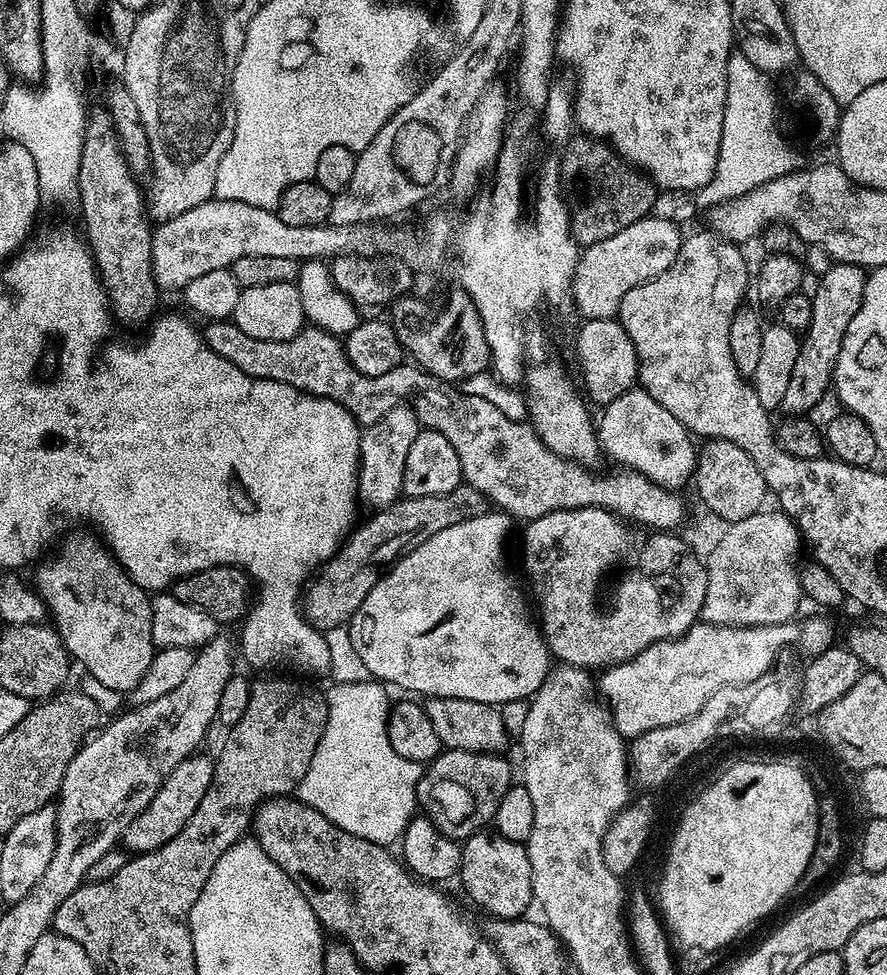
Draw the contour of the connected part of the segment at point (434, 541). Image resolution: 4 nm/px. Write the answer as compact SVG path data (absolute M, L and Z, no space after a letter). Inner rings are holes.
M485 510L466 522L458 522L458 526L449 526L446 530L434 534L434 538L422 542L422 546L418 546L418 550L410 550L410 554L401 556L380 577L379 582L374 586L374 590L370 590L370 594L366 594L362 606L358 606L358 610L346 625L350 634L350 642L354 642L354 650L358 653L358 658L362 658L369 677L375 678L388 686L397 684L398 687L405 688L408 691L405 693L415 694L420 698L430 696L466 698L470 702L482 702L493 706L503 706L515 700L528 700L539 690L550 671L550 663L548 664L550 653L548 644L544 641L544 634L540 630L540 625L533 617L532 620L528 617L528 604L524 601L524 596L520 593L520 588L516 585L511 570L508 569L508 531L512 527L514 527L513 521L505 512Z

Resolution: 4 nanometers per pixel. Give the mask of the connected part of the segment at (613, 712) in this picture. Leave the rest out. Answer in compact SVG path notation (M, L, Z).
M812 616L801 624L789 622L774 626L718 626L697 622L690 630L686 630L677 640L657 640L642 654L630 658L621 664L613 664L611 668L601 671L598 676L598 692L605 696L606 707L612 718L612 725L618 734L625 738L641 736L643 732L658 730L662 726L674 726L702 710L706 698L726 686L754 682L754 678L762 678L772 669L783 648L797 644L809 657L817 656L827 648L833 647L836 632L828 620L820 616Z

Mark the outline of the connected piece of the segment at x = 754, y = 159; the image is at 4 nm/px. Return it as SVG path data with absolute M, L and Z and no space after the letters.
M739 50L733 51L728 60L726 106L722 118L718 162L710 180L694 196L694 200L701 204L701 209L707 210L715 204L724 204L774 178L782 178L797 171L797 149L785 139L778 127L776 96L772 93L772 84L768 80L771 79L757 70Z

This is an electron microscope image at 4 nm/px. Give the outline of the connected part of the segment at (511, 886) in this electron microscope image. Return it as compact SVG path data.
M481 830L463 841L460 849L460 871L458 880L464 883L468 896L480 908L488 911L487 915L502 920L518 920L525 915L528 907L533 907L532 871L527 847L518 842L510 842L510 838L502 838L495 830Z

